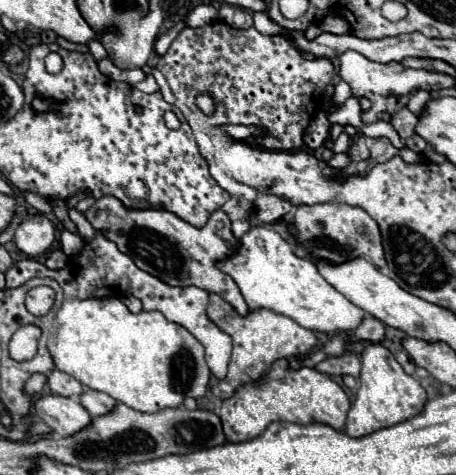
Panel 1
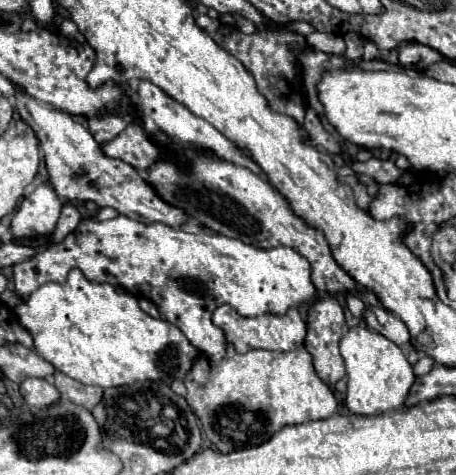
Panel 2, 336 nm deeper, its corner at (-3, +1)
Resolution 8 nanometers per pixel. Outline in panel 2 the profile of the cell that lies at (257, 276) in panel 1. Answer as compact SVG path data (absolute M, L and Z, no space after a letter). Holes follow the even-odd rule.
M117 216L107 222L87 218L83 224L79 222L65 240L53 246L49 244L49 236L31 236L13 242L45 248L31 260L13 266L13 284L21 298L27 298L27 294L45 282L65 282L67 272L79 268L93 282L119 284L131 294L151 298L159 306L163 320L177 326L193 348L217 360L223 356L225 346L223 332L211 322L217 304L227 304L241 316L261 316L269 312L285 314L287 308L297 306L315 294L309 262L291 248L279 246L259 250L215 232L187 234L165 224L141 224L127 216Z

